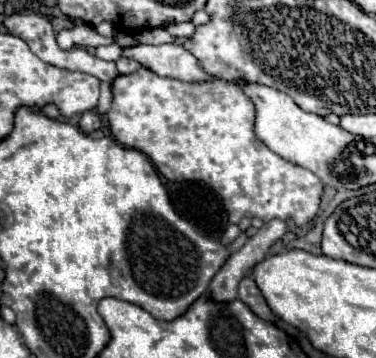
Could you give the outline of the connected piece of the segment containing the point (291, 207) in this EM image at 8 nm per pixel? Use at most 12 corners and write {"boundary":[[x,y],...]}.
{"boundary":[[112,82],[122,146],[230,224],[306,226],[324,184],[256,138],[238,84]]}

